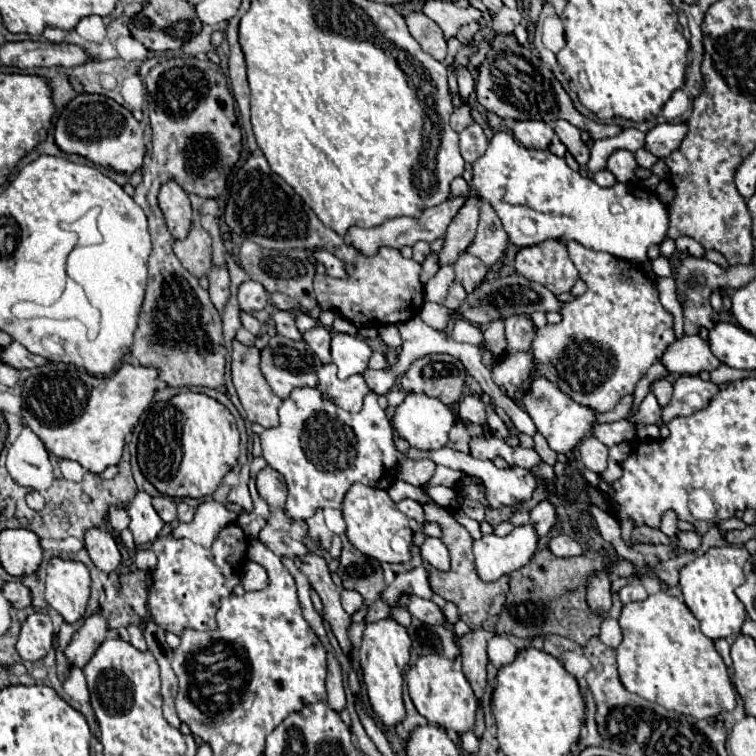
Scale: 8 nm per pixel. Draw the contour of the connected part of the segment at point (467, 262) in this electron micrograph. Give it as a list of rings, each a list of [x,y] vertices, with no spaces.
[[[469,252],[459,254],[459,258],[455,262],[455,280],[461,282],[467,292],[471,292],[479,282],[483,282],[487,272],[489,272],[489,268]]]

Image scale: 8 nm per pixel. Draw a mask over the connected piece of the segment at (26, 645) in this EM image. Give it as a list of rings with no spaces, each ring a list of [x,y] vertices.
[[[33,612],[21,626],[17,652],[23,660],[41,660],[53,648],[53,624],[47,612]]]

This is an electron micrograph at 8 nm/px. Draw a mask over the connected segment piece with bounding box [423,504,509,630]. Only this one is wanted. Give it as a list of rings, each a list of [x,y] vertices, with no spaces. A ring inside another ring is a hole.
[[[423,504],[423,508],[425,508],[427,522],[441,524],[441,530],[443,530],[441,540],[449,548],[449,554],[451,554],[451,570],[449,572],[437,572],[435,568],[431,568],[427,564],[427,568],[431,572],[431,588],[435,594],[453,602],[459,608],[459,618],[471,630],[475,630],[475,626],[481,626],[487,618],[497,616],[503,610],[503,604],[505,604],[505,598],[509,592],[509,576],[503,576],[495,582],[481,582],[479,576],[475,574],[475,562],[473,562],[473,552],[471,552],[473,538],[469,536],[469,532],[453,520],[453,514],[449,514],[447,508],[441,508],[439,504]]]

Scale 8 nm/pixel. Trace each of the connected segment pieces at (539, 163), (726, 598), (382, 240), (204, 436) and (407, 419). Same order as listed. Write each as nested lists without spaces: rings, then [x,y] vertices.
[[[495,132],[493,140],[489,142],[487,152],[473,164],[473,180],[471,180],[471,196],[479,196],[495,208],[499,214],[509,240],[515,246],[531,246],[549,238],[561,240],[575,240],[589,250],[609,252],[617,258],[631,260],[631,262],[647,262],[647,250],[653,244],[661,244],[669,230],[669,210],[667,206],[655,196],[655,192],[645,190],[637,184],[615,184],[603,188],[595,184],[591,178],[581,176],[569,164],[551,154],[549,150],[529,150],[519,144],[511,132]]]
[[[721,546],[709,548],[703,556],[697,556],[693,562],[681,568],[681,592],[685,604],[701,622],[701,632],[711,638],[733,638],[747,616],[743,604],[735,596],[735,588],[743,582],[743,564],[747,562],[749,552],[745,546]]]
[[[449,198],[447,202],[443,202],[439,206],[433,206],[431,210],[425,210],[419,218],[393,218],[393,220],[387,220],[381,226],[373,226],[373,228],[357,228],[357,226],[351,226],[343,238],[345,238],[345,242],[349,246],[353,246],[363,256],[375,256],[379,252],[379,248],[383,248],[383,246],[401,250],[403,246],[413,246],[419,240],[433,242],[435,238],[443,238],[445,236],[447,226],[451,224],[453,216],[463,206],[463,202],[465,202],[465,198]]]
[[[181,390],[167,402],[153,402],[143,422],[137,460],[143,476],[173,498],[211,496],[223,476],[237,464],[239,430],[227,406],[199,392]]]
[[[409,392],[403,400],[403,404],[397,406],[397,412],[393,416],[393,428],[399,436],[407,438],[411,446],[415,448],[421,448],[421,450],[429,450],[429,448],[443,448],[447,444],[447,434],[449,430],[453,428],[457,420],[457,414],[453,412],[451,406],[443,404],[439,398],[433,398],[433,396],[427,396],[423,392],[415,394],[415,392]]]

